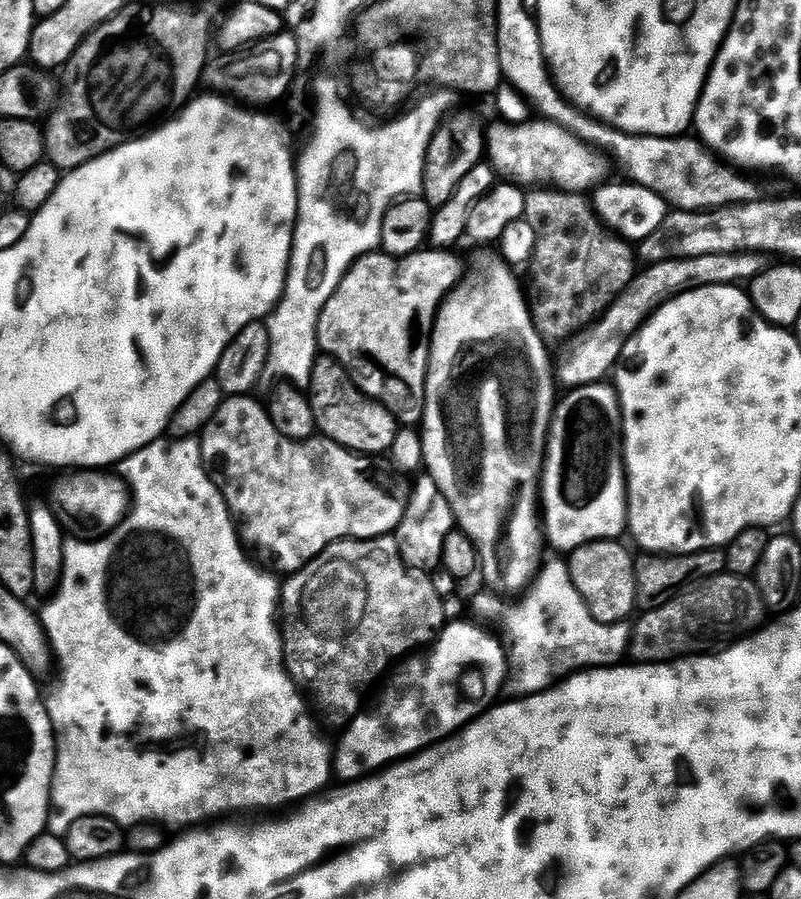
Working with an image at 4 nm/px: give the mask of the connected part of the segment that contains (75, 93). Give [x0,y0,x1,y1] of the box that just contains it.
[44,31,110,170]

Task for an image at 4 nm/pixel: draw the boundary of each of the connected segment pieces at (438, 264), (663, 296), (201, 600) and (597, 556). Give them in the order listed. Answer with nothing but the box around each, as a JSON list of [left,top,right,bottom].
[[316,250,462,426],[559,260,680,388],[42,438,334,830],[566,539,638,624]]

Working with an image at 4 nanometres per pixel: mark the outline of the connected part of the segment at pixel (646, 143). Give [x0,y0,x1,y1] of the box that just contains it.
[604,130,757,212]

